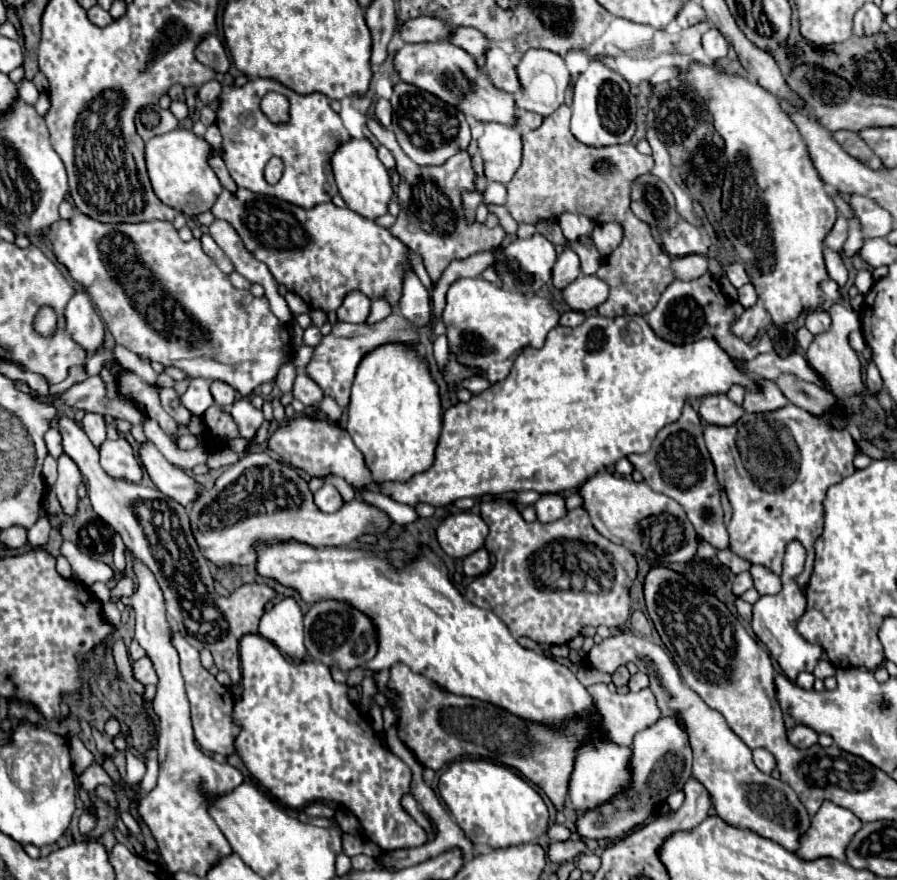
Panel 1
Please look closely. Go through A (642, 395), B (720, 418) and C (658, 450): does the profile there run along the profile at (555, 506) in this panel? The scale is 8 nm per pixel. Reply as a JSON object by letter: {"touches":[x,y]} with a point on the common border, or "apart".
{"A":{"touches":[553,493]},"B":"apart","C":"apart"}

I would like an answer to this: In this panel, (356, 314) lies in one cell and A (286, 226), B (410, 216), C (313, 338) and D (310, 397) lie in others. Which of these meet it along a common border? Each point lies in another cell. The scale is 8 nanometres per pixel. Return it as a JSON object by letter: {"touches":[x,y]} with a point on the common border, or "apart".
{"A":{"touches":[355,290]},"B":"apart","C":"apart","D":"apart"}

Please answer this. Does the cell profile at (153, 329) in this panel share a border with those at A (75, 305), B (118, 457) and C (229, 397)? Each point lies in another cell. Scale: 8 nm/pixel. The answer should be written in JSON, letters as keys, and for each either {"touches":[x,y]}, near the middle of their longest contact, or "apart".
{"A":{"touches":[94,305]},"B":"apart","C":{"touches":[227,384]}}

